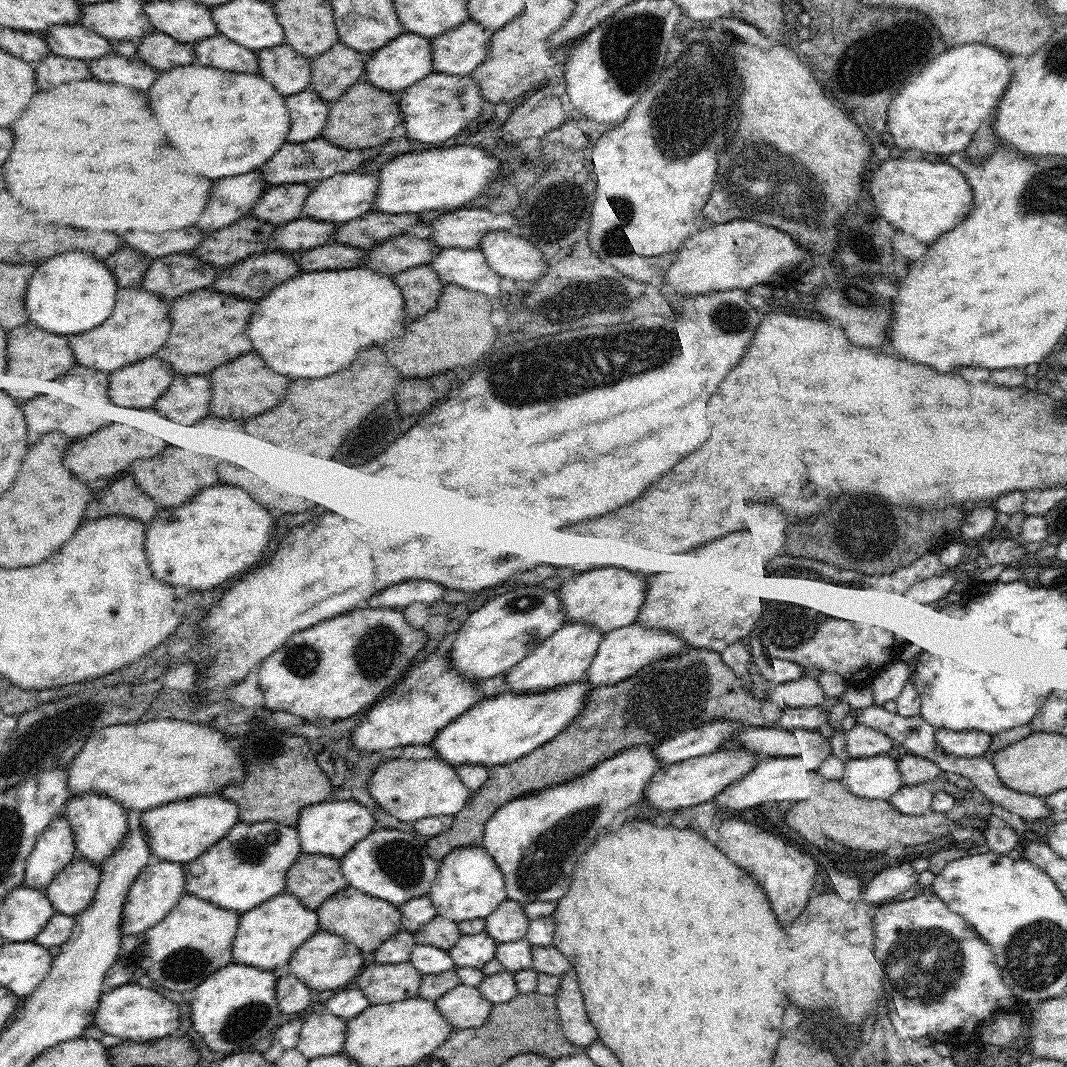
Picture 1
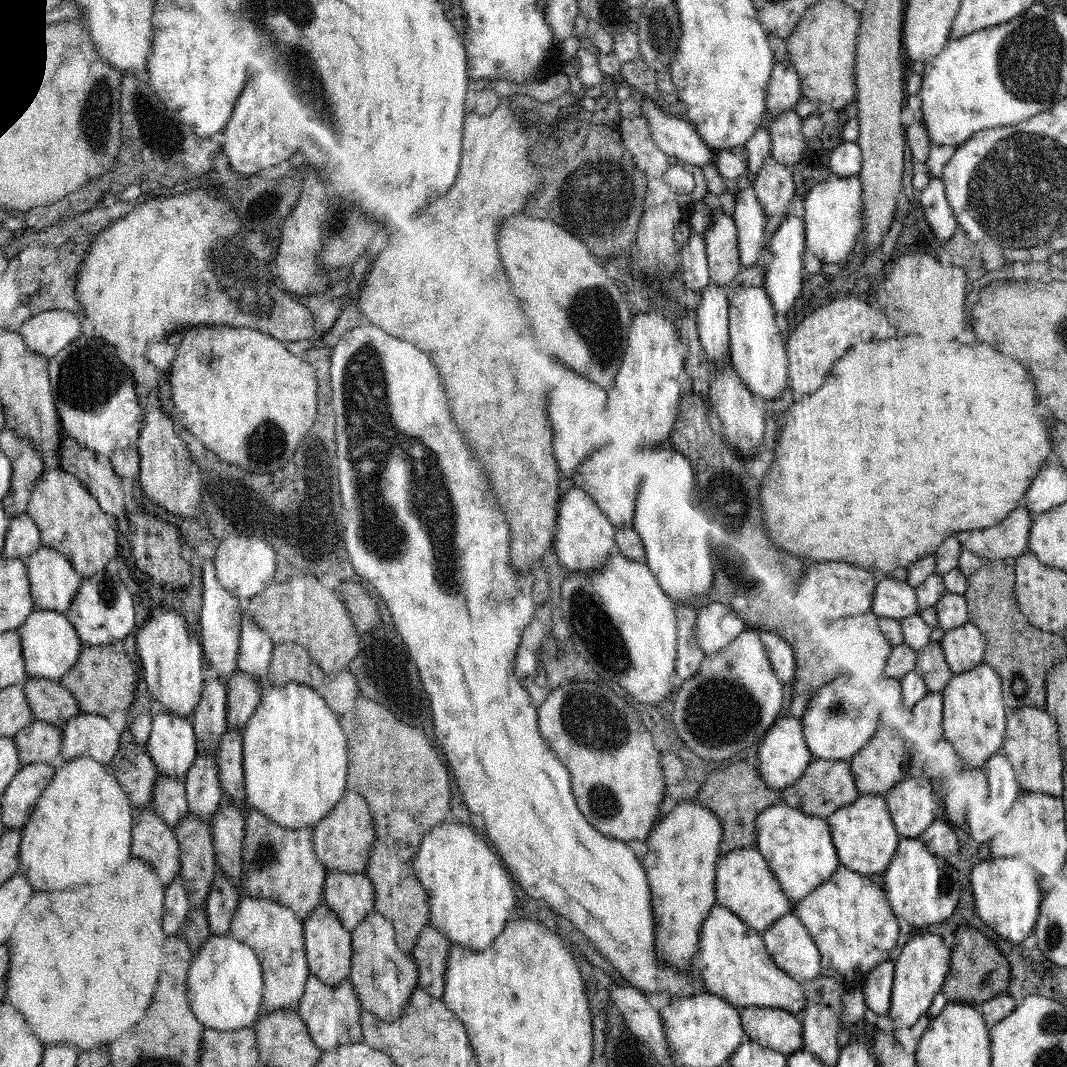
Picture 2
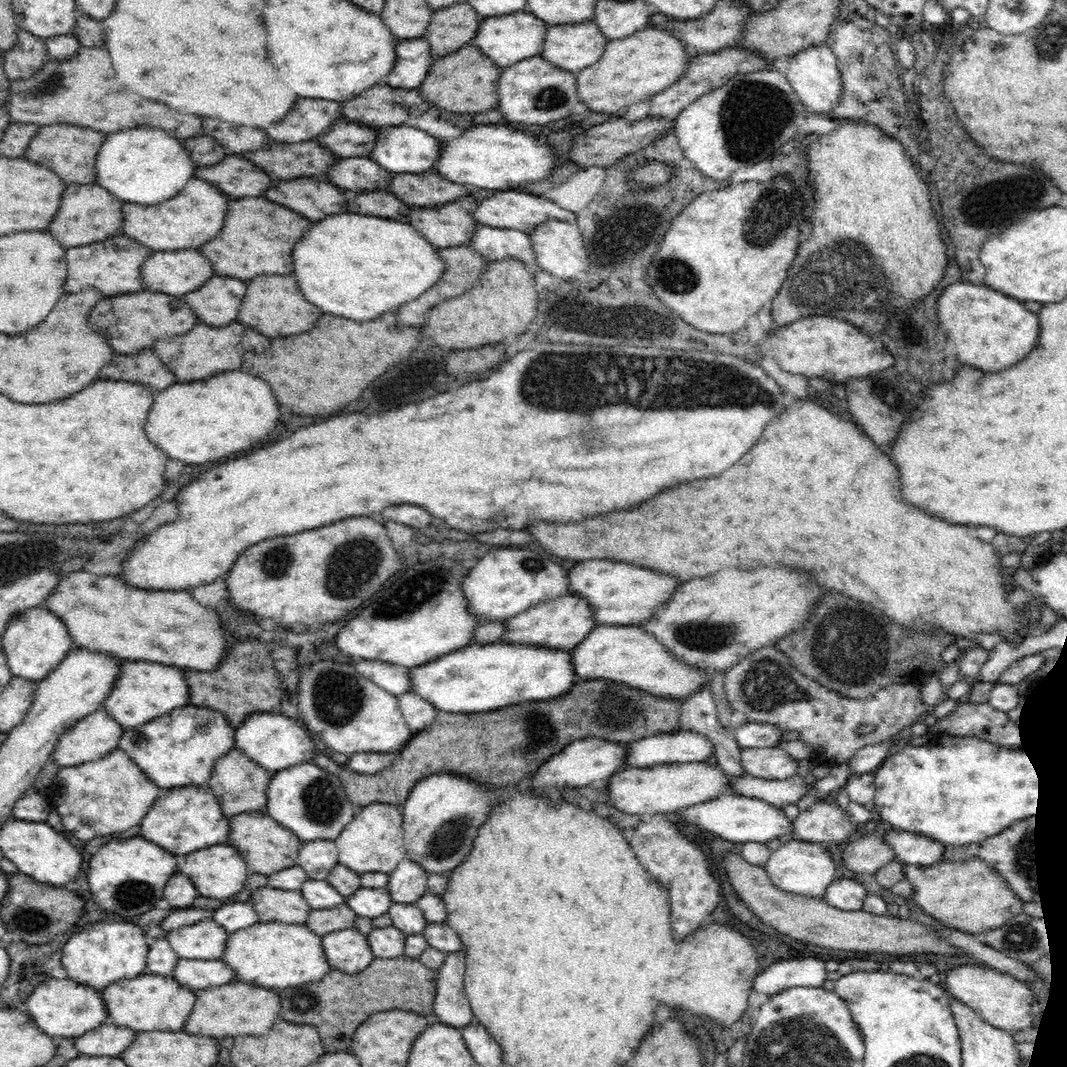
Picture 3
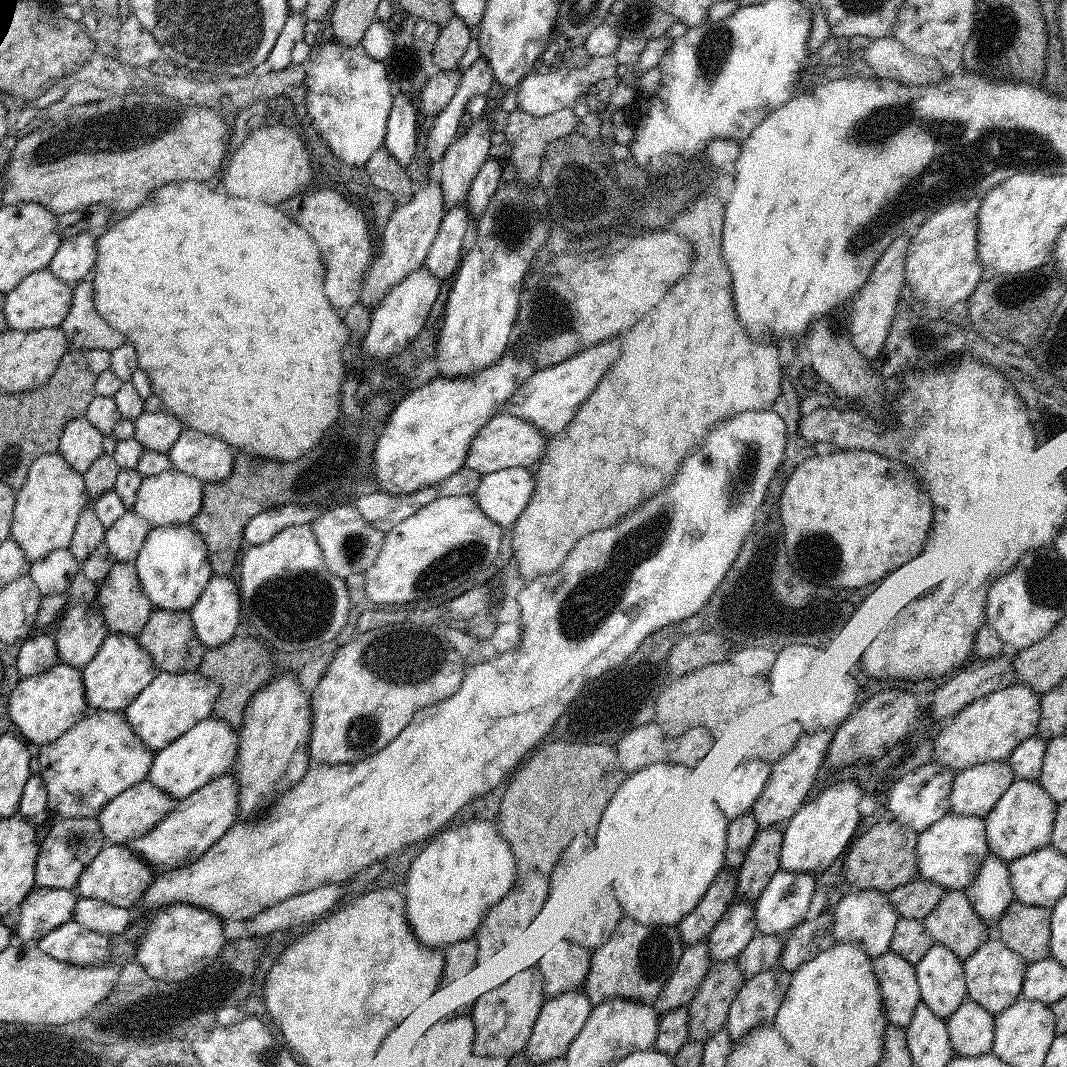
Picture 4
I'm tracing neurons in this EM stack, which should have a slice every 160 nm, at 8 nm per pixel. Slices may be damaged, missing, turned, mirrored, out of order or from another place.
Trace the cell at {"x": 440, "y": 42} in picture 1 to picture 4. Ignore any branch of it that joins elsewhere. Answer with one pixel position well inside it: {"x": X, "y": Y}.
{"x": 976, "y": 789}

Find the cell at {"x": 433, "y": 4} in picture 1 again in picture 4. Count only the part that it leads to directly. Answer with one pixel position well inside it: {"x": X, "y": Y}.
{"x": 1021, "y": 820}

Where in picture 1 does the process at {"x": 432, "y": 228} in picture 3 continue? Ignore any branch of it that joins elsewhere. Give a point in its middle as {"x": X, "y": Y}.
{"x": 391, "y": 258}

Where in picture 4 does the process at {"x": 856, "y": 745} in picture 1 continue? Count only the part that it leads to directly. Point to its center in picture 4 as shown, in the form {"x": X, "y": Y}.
{"x": 437, "y": 93}

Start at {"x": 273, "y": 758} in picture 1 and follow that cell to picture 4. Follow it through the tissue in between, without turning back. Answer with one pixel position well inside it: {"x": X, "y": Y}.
{"x": 240, "y": 666}

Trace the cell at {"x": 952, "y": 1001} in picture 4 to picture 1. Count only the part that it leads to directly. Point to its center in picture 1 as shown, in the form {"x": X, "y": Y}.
{"x": 251, "y": 22}

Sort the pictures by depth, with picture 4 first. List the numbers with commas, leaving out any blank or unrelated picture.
4, 2, 3, 1

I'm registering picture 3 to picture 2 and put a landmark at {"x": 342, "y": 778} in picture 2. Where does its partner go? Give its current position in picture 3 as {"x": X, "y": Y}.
{"x": 321, "y": 307}

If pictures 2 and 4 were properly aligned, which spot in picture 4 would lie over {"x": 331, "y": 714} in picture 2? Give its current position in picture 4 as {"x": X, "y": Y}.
{"x": 644, "y": 763}

